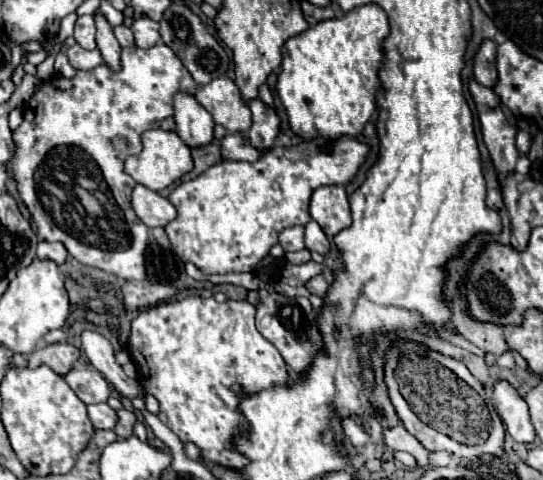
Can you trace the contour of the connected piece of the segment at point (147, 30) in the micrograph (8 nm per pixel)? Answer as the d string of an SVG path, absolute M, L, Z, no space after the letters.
M147 16L137 18L137 20L133 22L131 30L133 30L133 34L135 34L135 46L137 46L137 48L147 50L147 48L151 48L151 46L155 46L155 44L161 42L159 24L153 22L153 20L147 18Z

